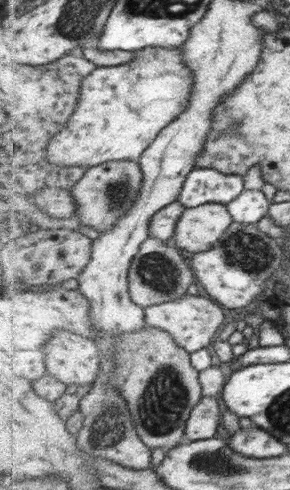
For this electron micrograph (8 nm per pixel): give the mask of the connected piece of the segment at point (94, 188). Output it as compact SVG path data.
M108 161L106 164L90 167L72 187L78 203L77 216L83 225L92 227L99 233L112 229L124 215L130 213L140 197L144 172L138 161Z

